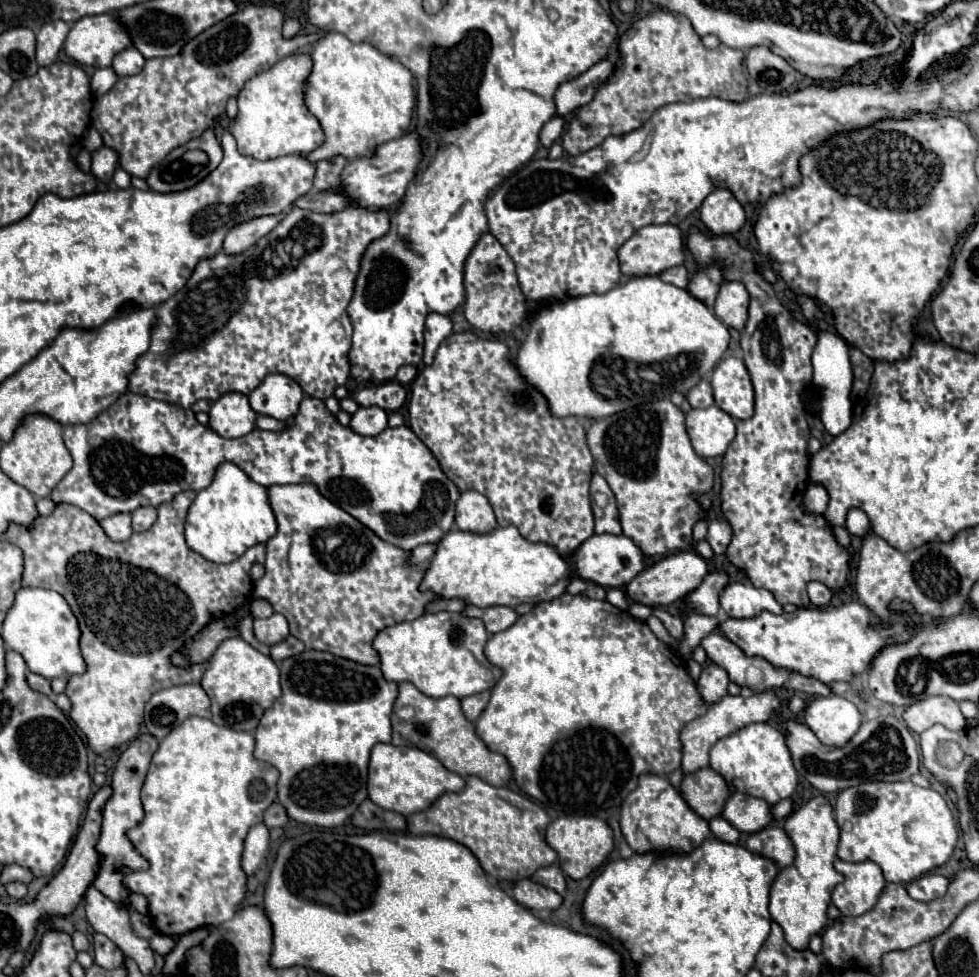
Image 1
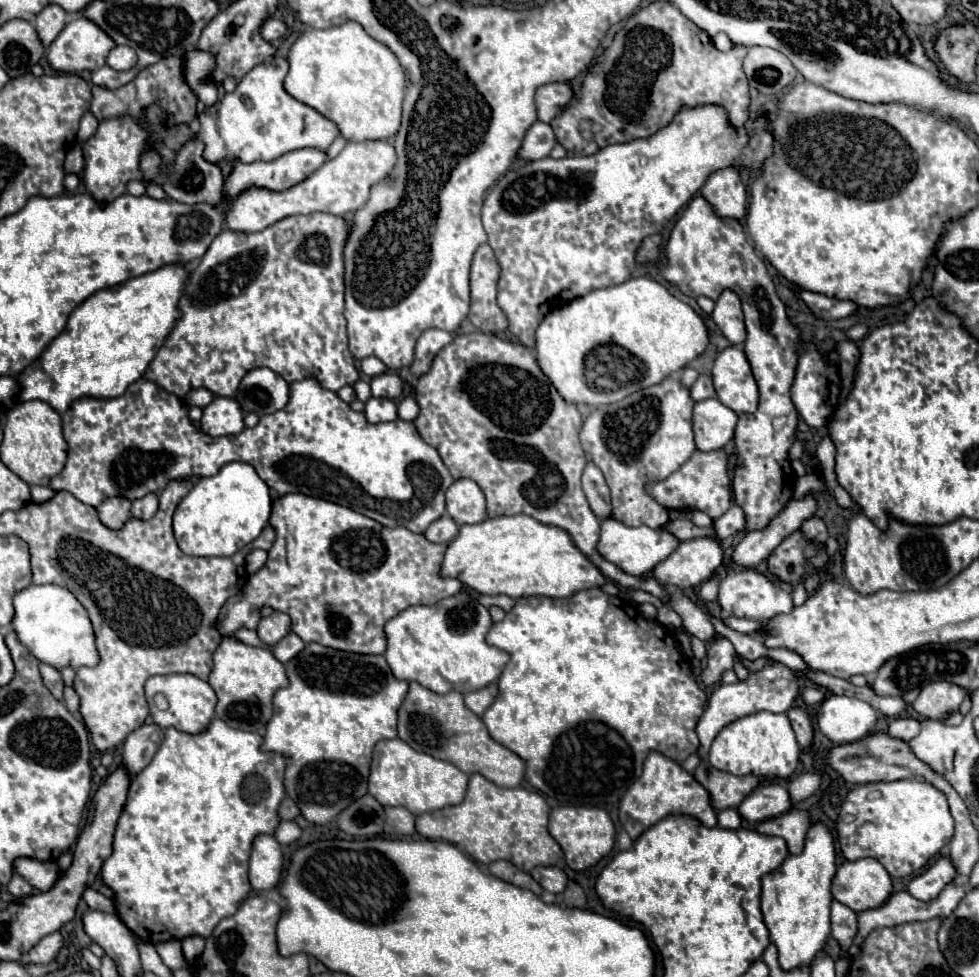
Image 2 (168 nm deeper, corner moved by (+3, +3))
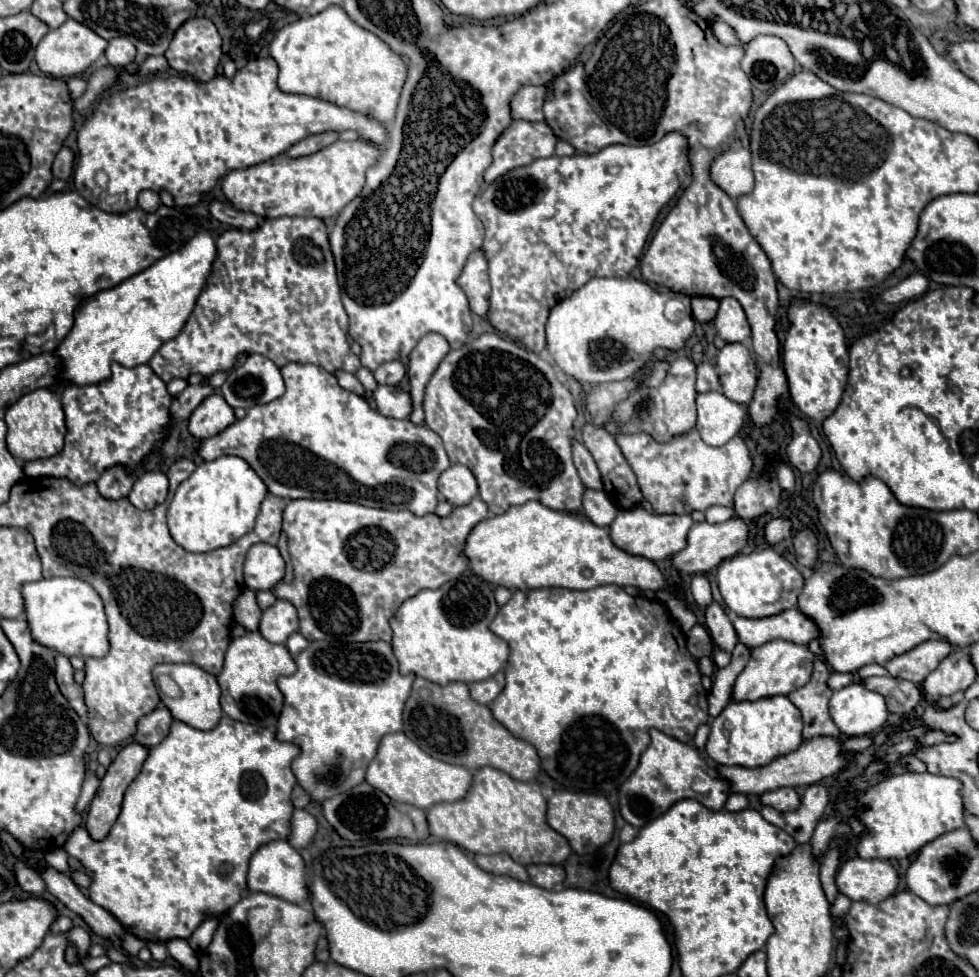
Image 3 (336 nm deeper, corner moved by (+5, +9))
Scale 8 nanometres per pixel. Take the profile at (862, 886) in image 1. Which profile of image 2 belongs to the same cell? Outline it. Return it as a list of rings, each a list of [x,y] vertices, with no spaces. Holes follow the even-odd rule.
[[[874,858],[844,862],[832,880],[832,896],[854,912],[878,908],[890,894],[890,874]]]

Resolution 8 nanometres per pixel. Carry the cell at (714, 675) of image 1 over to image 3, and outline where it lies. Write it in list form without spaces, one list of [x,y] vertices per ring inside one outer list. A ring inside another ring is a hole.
[[[712,602],[706,608],[704,622],[706,622],[708,632],[712,634],[712,642],[716,644],[716,648],[720,648],[724,652],[732,652],[734,644],[738,642],[738,636],[734,632],[734,626],[732,626],[730,618],[722,612],[722,608],[716,602]]]

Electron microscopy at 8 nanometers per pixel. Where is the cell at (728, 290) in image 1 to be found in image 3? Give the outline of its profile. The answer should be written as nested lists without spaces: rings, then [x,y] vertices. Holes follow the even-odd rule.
[[[722,298],[718,314],[714,318],[714,326],[726,342],[742,342],[750,336],[750,324],[746,314],[736,298]]]

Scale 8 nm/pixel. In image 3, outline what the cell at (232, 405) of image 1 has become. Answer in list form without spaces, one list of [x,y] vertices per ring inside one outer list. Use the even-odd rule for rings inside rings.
[[[210,394],[204,398],[204,402],[192,412],[188,430],[192,432],[194,438],[210,438],[220,434],[224,428],[228,428],[232,422],[236,422],[234,408],[220,398],[220,394]]]

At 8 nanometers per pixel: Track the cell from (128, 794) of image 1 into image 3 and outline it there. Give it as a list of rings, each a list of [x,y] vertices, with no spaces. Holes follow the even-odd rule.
[[[160,706],[160,708],[152,710],[144,718],[140,718],[136,734],[134,734],[134,742],[144,748],[152,748],[152,746],[160,744],[164,740],[164,736],[168,736],[170,722],[172,722],[172,716],[170,716],[168,708]]]

